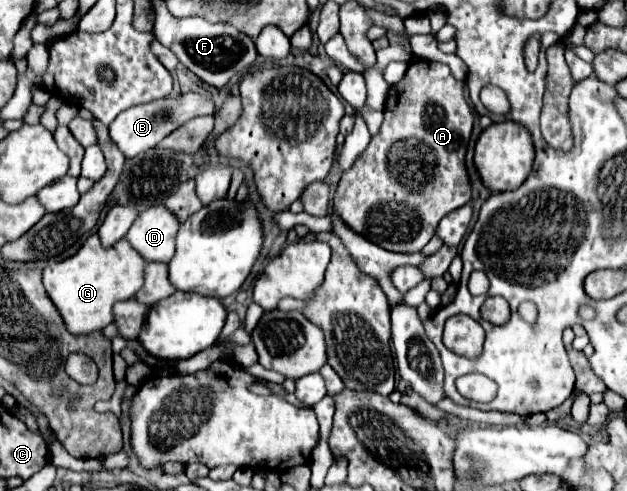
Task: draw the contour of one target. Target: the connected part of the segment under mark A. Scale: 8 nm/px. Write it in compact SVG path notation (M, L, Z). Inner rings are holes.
M413 60L403 80L393 84L385 102L385 118L379 132L371 138L365 154L341 176L333 196L333 212L369 242L393 250L421 250L437 230L443 216L471 202L471 180L465 166L467 144L473 130L473 110L465 100L465 82L455 80L447 64Z

